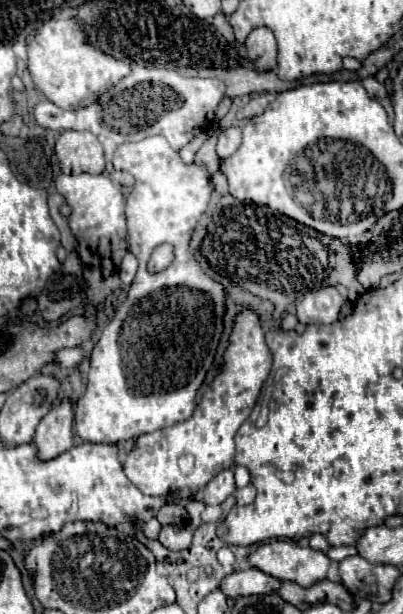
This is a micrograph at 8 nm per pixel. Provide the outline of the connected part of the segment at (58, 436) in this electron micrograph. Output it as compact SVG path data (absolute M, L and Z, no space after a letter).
M68 401L52 407L46 417L42 417L32 445L38 449L36 457L40 461L50 461L72 447L72 405Z

